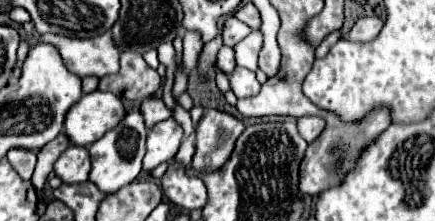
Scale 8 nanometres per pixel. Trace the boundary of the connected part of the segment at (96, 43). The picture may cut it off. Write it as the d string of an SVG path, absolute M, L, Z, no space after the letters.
M24 23L24 31L26 31L26 37L36 41L36 43L44 41L44 43L56 45L66 67L80 77L86 77L86 75L104 77L104 75L118 73L120 51L118 51L110 31L96 35L96 37L90 37L90 39L38 35L34 31L32 23Z

